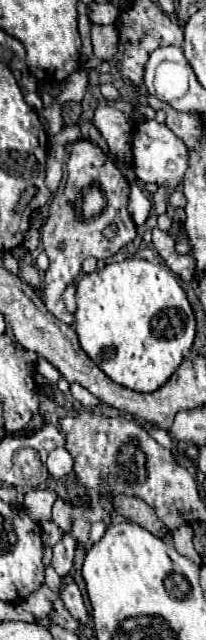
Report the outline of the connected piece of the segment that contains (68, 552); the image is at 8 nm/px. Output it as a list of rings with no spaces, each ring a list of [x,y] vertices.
[[[63,532],[63,538],[59,544],[53,546],[53,568],[59,576],[65,576],[69,574],[69,570],[73,568],[73,556],[75,556],[75,546],[77,546],[77,540]]]

